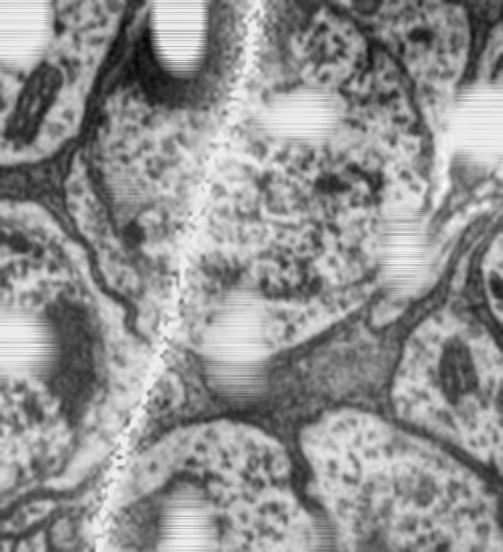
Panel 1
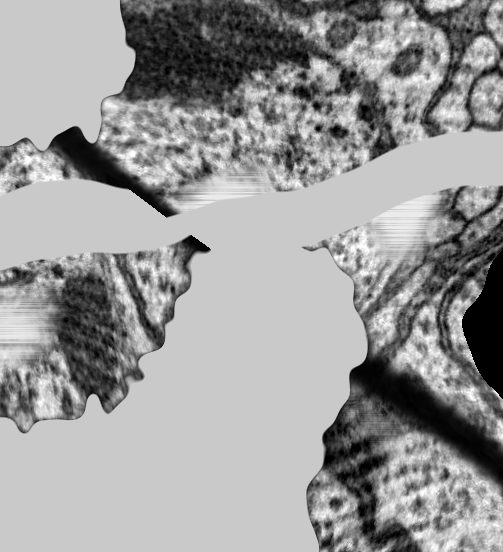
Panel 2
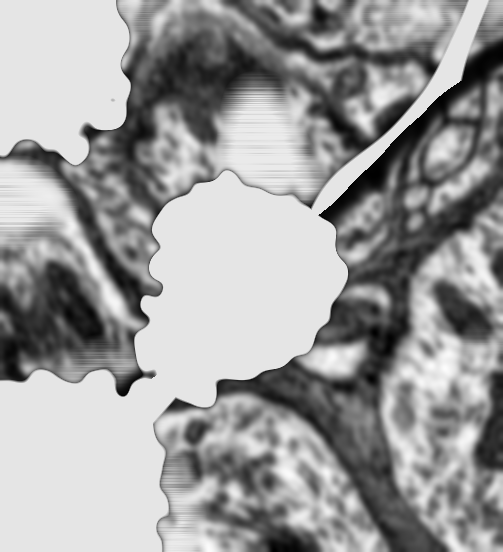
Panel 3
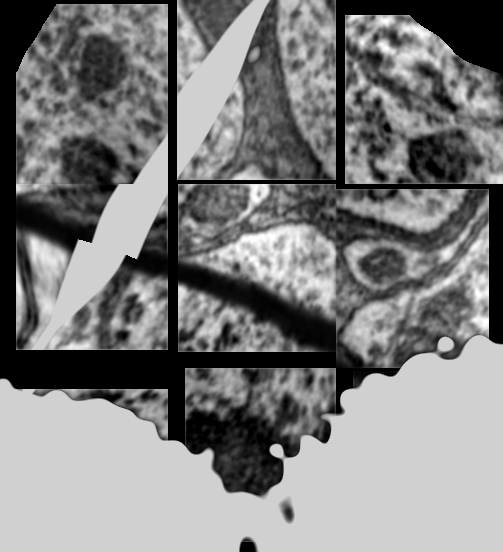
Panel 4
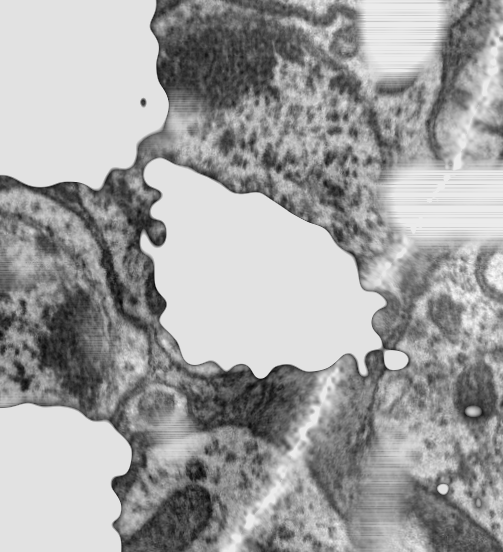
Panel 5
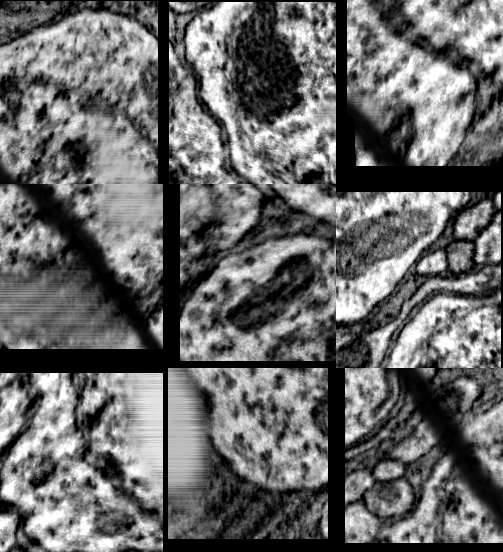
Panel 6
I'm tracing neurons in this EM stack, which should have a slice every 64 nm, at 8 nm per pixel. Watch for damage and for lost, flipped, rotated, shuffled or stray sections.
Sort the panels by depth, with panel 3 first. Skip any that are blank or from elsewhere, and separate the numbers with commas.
3, 4, 5, 2, 6, 1

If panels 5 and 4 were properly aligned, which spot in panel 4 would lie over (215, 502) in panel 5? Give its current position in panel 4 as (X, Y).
(401, 148)

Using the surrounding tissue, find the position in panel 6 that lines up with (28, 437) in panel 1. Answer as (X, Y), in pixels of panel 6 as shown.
(476, 354)

